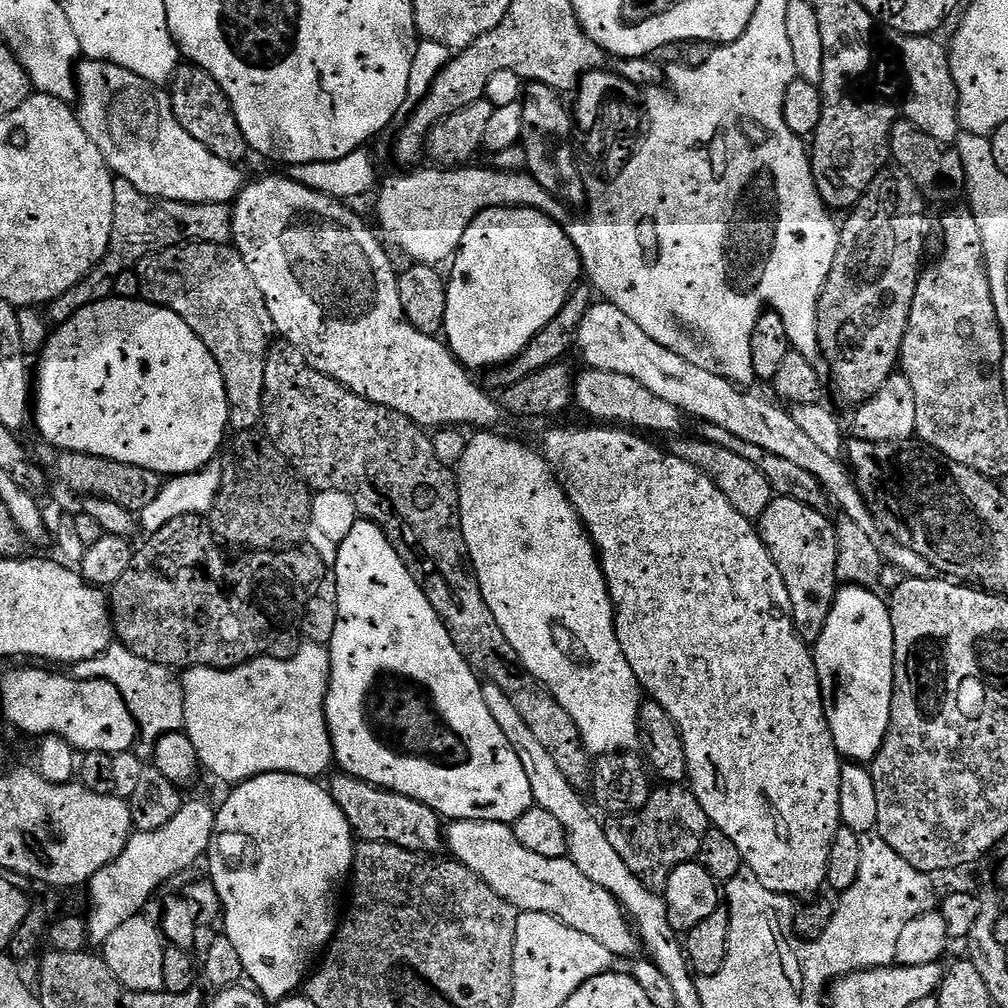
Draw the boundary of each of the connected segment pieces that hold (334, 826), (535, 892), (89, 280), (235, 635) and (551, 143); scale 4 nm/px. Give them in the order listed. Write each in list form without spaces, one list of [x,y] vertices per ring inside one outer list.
[[[264,772],[231,791],[216,813],[212,845],[206,853],[207,875],[221,900],[223,935],[234,942],[244,975],[252,979],[251,987],[265,1001],[286,1000],[305,983],[310,969],[338,931],[336,887],[343,880],[345,883],[352,871],[354,833],[331,791],[307,776]]]
[[[453,820],[446,828],[446,848],[460,863],[474,870],[494,894],[514,905],[517,912],[550,914],[558,922],[606,946],[613,958],[635,957],[635,952],[641,951],[639,936],[610,890],[602,890],[602,886],[590,882],[572,860],[542,858],[542,854],[526,850],[509,825],[489,820]]]
[[[113,179],[112,185],[114,186],[114,226],[112,227],[108,252],[100,259],[99,264],[92,269],[92,273],[85,280],[78,282],[78,286],[66,290],[66,294],[62,294],[57,300],[47,305],[46,316],[51,323],[53,320],[53,325],[62,325],[70,318],[74,318],[74,314],[78,314],[78,310],[109,299],[113,295],[117,279],[123,273],[135,269],[140,258],[150,252],[161,252],[163,248],[174,248],[185,242],[227,245],[233,243],[232,210],[227,204],[183,204],[173,200],[153,200],[151,196],[140,195],[140,191],[125,180]]]
[[[203,515],[183,516],[174,518],[174,522],[166,522],[162,530],[151,533],[147,537],[141,548],[135,549],[130,570],[118,578],[118,582],[113,584],[110,589],[110,611],[112,614],[112,626],[114,636],[119,643],[122,643],[134,654],[144,658],[147,662],[157,663],[158,666],[164,666],[173,670],[187,670],[189,668],[237,668],[239,664],[247,664],[249,660],[259,660],[267,658],[269,660],[291,660],[295,652],[299,652],[302,643],[300,627],[302,626],[302,614],[306,610],[306,602],[314,598],[321,591],[320,583],[324,580],[326,565],[322,558],[318,558],[316,551],[311,546],[297,546],[287,550],[278,550],[275,552],[257,552],[255,550],[247,551],[241,560],[236,562],[228,560],[228,556],[223,552],[216,539],[216,533],[213,532],[211,523]]]
[[[525,83],[524,94],[522,97],[522,149],[524,148],[524,160],[526,171],[529,176],[534,178],[536,187],[546,190],[546,194],[550,194],[555,200],[559,200],[565,206],[571,204],[585,203],[585,192],[583,180],[579,176],[579,168],[576,165],[576,156],[573,145],[570,141],[573,139],[574,116],[564,105],[565,97],[561,93],[555,92],[550,86],[545,84]]]

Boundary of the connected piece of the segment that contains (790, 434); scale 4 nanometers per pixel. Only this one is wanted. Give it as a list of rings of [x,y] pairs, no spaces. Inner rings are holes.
[[[605,300],[593,303],[587,311],[576,335],[576,346],[578,350],[580,348],[585,360],[583,363],[587,367],[629,375],[630,378],[641,382],[646,390],[653,391],[658,398],[677,406],[687,417],[694,416],[698,418],[697,421],[721,426],[724,430],[729,430],[730,434],[737,435],[742,441],[753,443],[767,453],[788,459],[802,470],[809,471],[822,482],[835,507],[841,508],[839,511],[857,523],[869,536],[870,542],[878,546],[881,556],[891,567],[893,564],[898,571],[904,572],[900,574],[908,578],[914,576],[929,578],[933,575],[934,569],[930,566],[930,562],[926,562],[926,558],[914,554],[912,548],[902,546],[881,528],[873,509],[869,508],[867,500],[860,493],[860,487],[856,485],[845,463],[819,449],[811,437],[799,429],[786,408],[784,410],[764,398],[750,394],[748,392],[751,391],[742,389],[724,376],[710,372],[700,364],[686,359],[685,356],[674,354],[672,350],[666,350],[661,343],[650,338],[632,318],[618,309],[618,306]]]

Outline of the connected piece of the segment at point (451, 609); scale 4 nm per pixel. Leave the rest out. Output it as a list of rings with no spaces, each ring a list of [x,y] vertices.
[[[287,342],[273,343],[266,358],[262,428],[274,442],[274,446],[278,446],[282,455],[300,473],[301,480],[309,488],[322,492],[333,488],[350,494],[356,503],[357,513],[363,519],[373,520],[384,531],[386,538],[402,558],[406,570],[410,570],[410,574],[426,594],[430,606],[434,606],[438,618],[446,626],[462,658],[466,658],[470,667],[487,683],[498,686],[506,693],[506,698],[514,702],[518,714],[522,714],[526,726],[530,726],[534,738],[538,738],[546,754],[554,758],[558,770],[566,774],[570,786],[574,786],[581,794],[587,793],[592,787],[593,757],[584,748],[574,718],[570,718],[570,714],[566,714],[566,710],[558,706],[548,689],[525,670],[518,654],[514,654],[510,642],[506,642],[502,626],[494,622],[494,614],[490,614],[490,606],[486,606],[486,598],[482,598],[466,538],[462,534],[456,473],[438,462],[432,436],[410,418],[386,406],[378,406],[354,394],[337,380],[331,380],[326,374],[314,370],[304,355]]]

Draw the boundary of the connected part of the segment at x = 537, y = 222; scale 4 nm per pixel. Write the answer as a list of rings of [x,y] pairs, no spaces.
[[[487,208],[485,212],[479,212],[474,218],[474,222],[470,222],[466,234],[462,234],[460,248],[456,251],[450,267],[452,267],[452,276],[450,272],[446,280],[448,293],[446,294],[446,318],[444,319],[442,336],[447,343],[448,349],[450,349],[452,353],[456,355],[456,359],[469,370],[475,370],[475,368],[491,370],[501,364],[507,364],[508,361],[513,360],[519,352],[524,352],[529,342],[559,314],[562,306],[566,306],[566,298],[570,298],[570,294],[582,280],[580,255],[572,239],[568,237],[567,227],[565,227],[561,221],[551,220],[546,214],[542,214],[533,208]]]

